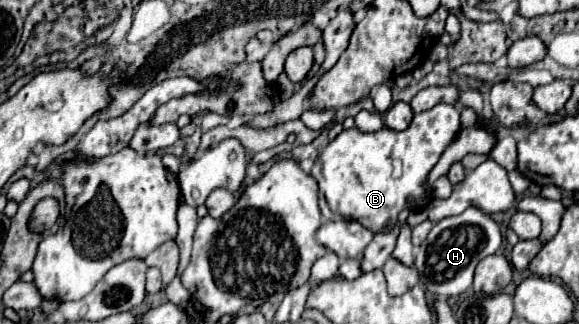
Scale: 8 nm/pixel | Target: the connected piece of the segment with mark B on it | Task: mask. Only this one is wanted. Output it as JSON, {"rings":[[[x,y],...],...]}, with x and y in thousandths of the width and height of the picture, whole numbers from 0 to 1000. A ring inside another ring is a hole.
{"rings":[[[753,321],[746,340],[718,352],[712,389],[694,407],[677,395],[653,407],[622,407],[618,395],[591,401],[542,500],[539,543],[549,556],[573,654],[601,679],[618,679],[642,716],[656,716],[670,679],[684,679],[694,642],[739,630],[743,580],[736,574],[736,543],[788,426],[791,401],[794,346],[781,321]],[[684,481],[694,506],[677,519]]]}

